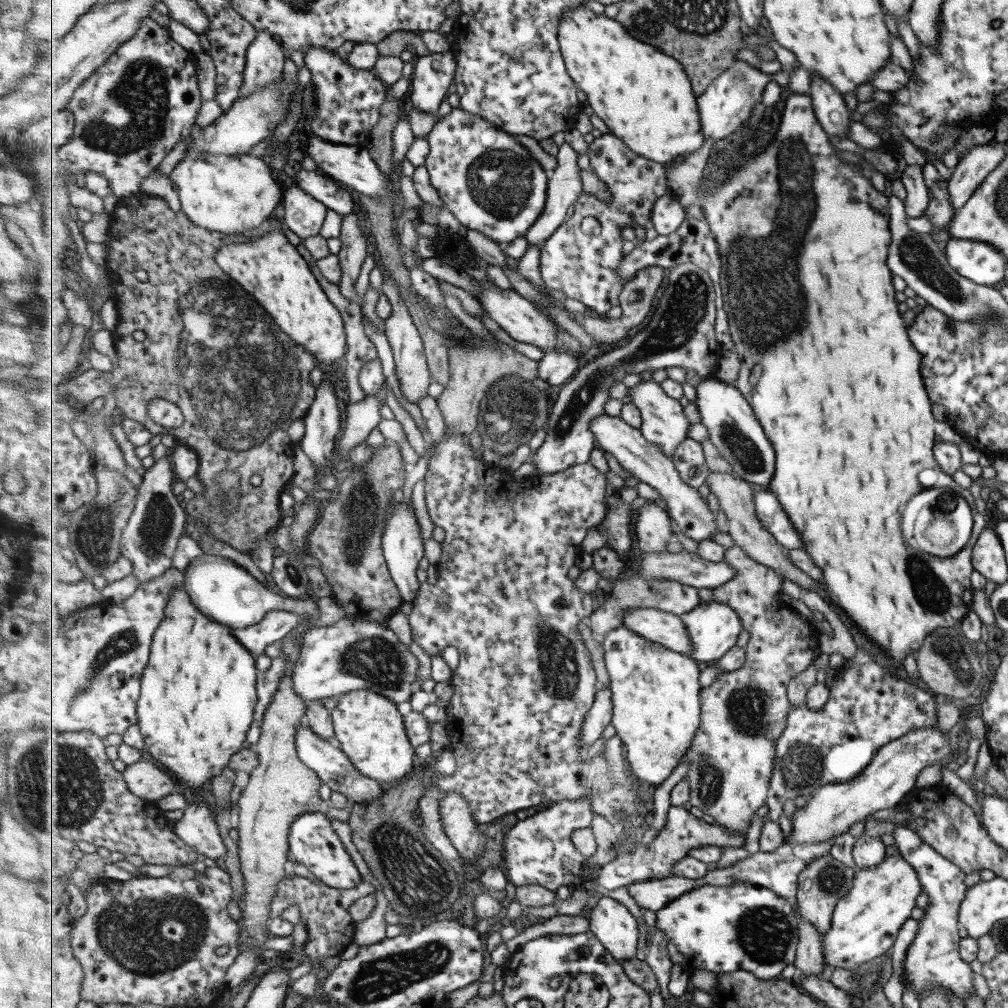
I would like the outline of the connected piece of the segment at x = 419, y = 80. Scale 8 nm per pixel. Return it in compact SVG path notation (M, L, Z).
M453 50L430 53L419 57L413 65L411 104L419 112L437 116L441 102L446 100L449 88L457 74L457 60Z

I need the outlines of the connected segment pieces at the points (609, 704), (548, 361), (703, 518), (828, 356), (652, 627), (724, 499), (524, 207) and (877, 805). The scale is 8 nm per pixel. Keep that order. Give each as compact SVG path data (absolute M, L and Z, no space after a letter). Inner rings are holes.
M610 685L599 687L596 694L596 702L592 711L584 721L584 727L580 731L580 744L578 746L584 751L595 744L603 730L612 724L613 718L613 688Z
M565 349L547 351L538 363L539 378L553 386L567 385L582 366L579 357Z
M605 414L605 416L597 416L593 420L592 429L596 432L600 448L611 453L623 468L632 473L632 476L658 491L668 514L687 537L700 543L720 533L717 528L717 518L715 518L713 510L709 508L707 500L701 496L701 492L697 488L689 486L683 477L679 476L673 459L665 455L661 447L649 442L640 428L630 425L621 416L611 417Z
M789 91L789 93L790 93L790 94L789 94L789 96L788 96L788 97L787 97L787 99L786 99L786 102L785 102L785 106L784 106L784 110L783 110L783 112L782 112L782 118L781 118L781 120L780 120L780 124L779 124L779 127L778 127L778 130L777 130L777 132L776 132L776 133L775 133L775 138L773 138L773 140L771 140L771 144L767 144L767 146L765 146L765 148L763 148L763 150L761 150L761 152L757 152L757 154L753 154L753 156L745 156L745 162L741 162L741 166L737 166L737 168L739 168L739 170L733 170L733 174L731 174L731 177L729 177L729 179L726 179L726 180L723 180L723 183L722 183L722 184L719 184L719 182L717 182L717 186L715 186L715 184L711 184L711 180L709 180L709 184L707 184L707 178L709 178L709 176L707 176L707 170L705 170L705 175L703 175L703 179L701 179L701 181L699 181L699 199L700 199L700 200L699 200L699 202L700 202L700 203L701 203L701 205L702 205L702 208L703 208L703 209L704 209L704 210L705 210L705 219L706 219L706 221L707 221L707 222L708 222L708 223L709 223L709 226L711 226L711 231L712 231L712 232L713 232L713 235L714 235L714 236L715 236L715 237L716 237L716 242L717 242L717 245L718 245L718 250L719 250L719 253L720 253L720 258L721 258L721 267L722 267L722 268L721 268L721 271L722 271L722 272L721 272L721 277L720 277L720 286L721 286L721 287L722 287L722 289L721 289L721 290L722 290L722 296L723 296L723 299L724 299L724 311L725 311L725 312L726 312L726 314L727 314L727 317L728 317L728 326L729 326L729 331L730 331L730 334L731 334L731 337L732 337L732 342L733 342L733 343L734 343L734 347L733 347L733 351L735 351L735 352L736 352L736 353L737 353L737 354L738 354L738 356L739 356L739 357L740 357L740 360L741 360L741 368L740 368L740 374L739 374L739 376L738 376L738 379L737 379L737 380L736 380L736 382L735 382L735 387L736 387L736 388L737 388L737 389L738 389L738 390L739 390L739 391L741 391L741 392L742 392L742 393L743 393L743 394L744 394L744 395L745 395L745 398L747 398L747 400L749 400L749 402L750 402L750 403L751 403L751 406L752 406L752 407L753 407L753 408L754 408L754 411L755 411L755 414L756 414L756 415L757 415L757 418L758 418L758 419L759 419L759 421L761 421L761 425L763 425L763 429L765 429L765 432L766 432L766 433L767 433L767 437L769 437L769 440L771 440L771 443L773 443L773 447L775 447L775 451L777 451L777 468L775 468L775 476L773 476L773 480L771 480L771 482L770 482L770 484L769 484L769 485L768 485L768 486L769 486L769 490L771 490L771 492L773 492L773 493L777 493L777 497L779 497L779 500L781 500L781 503L783 503L783 504L784 504L784 507L785 507L785 511L786 511L786 512L787 512L787 513L788 513L788 514L789 514L789 517L791 517L791 518L792 518L792 522L793 522L793 525L795 525L795 528L796 528L796 529L797 529L797 531L799 531L799 532L800 532L800 533L801 533L801 537L803 537L803 543L805 543L805 548L803 548L803 549L805 549L805 550L806 550L806 551L807 551L807 553L809 553L809 559L811 559L811 563L813 563L813 565L817 565L817 567L819 567L819 569L821 569L821 574L822 574L822 578L821 578L821 579L820 579L820 582L822 582L822 584L823 584L823 588L824 588L824 590L825 590L825 591L826 591L826 592L827 592L827 596L828 596L828 597L827 597L827 600L829 600L829 602L831 602L831 604L833 604L833 606L835 606L835 607L837 607L837 609L838 609L838 610L839 610L839 612L842 612L842 610L843 610L843 612L845 612L845 613L846 613L846 614L847 614L847 616L848 616L848 617L849 617L849 618L850 618L850 620L851 620L851 622L852 622L852 623L853 623L853 625L854 625L854 626L855 626L855 627L856 627L856 628L857 628L857 630L859 630L859 632L860 632L860 635L861 635L861 634L863 634L863 635L864 635L864 636L866 636L866 638L869 638L869 639L870 639L870 640L873 640L873 642L875 642L875 643L876 643L876 644L877 644L877 646L878 646L878 647L879 647L879 648L880 648L880 649L881 649L881 650L882 650L882 651L883 651L883 652L885 652L885 654L887 654L887 656L889 656L889 658L890 658L890 664L891 664L891 665L893 665L893 668L894 668L894 669L895 669L895 668L896 668L896 667L897 667L897 665L902 665L902 666L903 666L903 661L904 661L904 658L905 658L905 656L906 656L906 655L907 655L907 654L908 654L908 653L910 653L910 652L913 652L913 653L914 653L914 654L915 654L915 653L917 653L917 649L919 649L919 647L921 647L921 642L923 642L923 640L925 640L925 635L927 635L927 634L929 634L929 633L930 633L930 632L931 632L931 631L933 631L933 629L935 629L935 628L937 628L937 627L953 627L953 624L955 624L955 622L960 622L960 621L961 621L961 619L962 619L962 618L964 618L964 617L965 617L965 615L966 615L966 614L967 614L967 612L968 612L968 611L969 611L969 610L970 610L970 609L971 609L971 606L972 606L972 604L971 604L971 602L972 602L972 592L973 592L973 588L972 588L972 587L971 587L971 582L970 582L970 574L971 574L971 571L972 571L972 570L973 570L973 566L972 566L972 564L971 564L971 560L970 560L970 558L971 558L971 545L972 545L972 544L973 544L973 541L974 541L974 540L975 540L975 539L977 539L977 536L979 536L979 533L981 533L981 531L982 531L982 530L983 530L983 528L984 528L984 527L985 527L985 526L986 526L986 523L985 523L985 516L984 516L984 514L983 514L983 513L979 513L979 512L977 512L977 511L976 511L976 510L975 510L975 508L973 508L973 504L974 504L974 503L975 503L975 502L977 502L977 501L979 501L979 500L978 500L978 498L977 498L977 496L975 496L975 495L973 495L973 494L972 494L972 493L971 493L971 492L970 492L970 489L968 489L968 488L960 488L960 487L959 487L959 484L957 484L957 483L956 483L956 486L955 486L955 485L954 485L954 486L952 486L952 488L951 488L951 480L949 480L949 475L948 475L948 476L945 476L945 473L943 473L943 472L941 472L941 471L940 471L940 468L939 468L939 467L938 467L938 466L937 466L937 463L936 463L936 462L935 462L935 459L934 459L934 458L933 458L933 454L932 454L932 448L933 448L933 443L935 443L935 441L934 441L934 438L935 438L935 435L937 435L937 436L939 436L939 437L940 437L940 438L941 438L941 439L942 439L942 440L943 440L943 441L945 441L945 442L948 442L948 443L953 443L953 444L954 444L954 445L958 445L958 444L959 444L959 442L963 442L963 441L964 441L964 438L963 438L963 437L962 437L962 436L961 436L961 435L960 435L960 434L959 434L959 433L958 433L958 432L957 432L957 431L955 431L955 429L953 429L953 428L951 428L951 427L950 427L950 426L947 426L947 425L946 425L946 422L940 422L940 421L937 421L937 420L935 420L935 419L934 419L934 418L933 418L933 415L932 415L932 414L931 414L931 403L930 403L930 402L929 402L929 399L928 399L928 396L927 396L927 393L926 393L926 392L925 392L925 389L924 389L924 387L923 387L923 380L922 380L922 379L921 379L921 374L920 374L920 366L921 366L921 358L920 358L920 354L919 354L919 353L918 353L918 352L917 352L917 351L916 351L916 350L915 350L915 348L913 348L913 345L912 345L912 344L911 344L911 341L909 341L909 337L908 337L908 336L907 336L907 333L906 333L906 332L905 332L905 326L903 326L903 322L901 322L901 316L900 316L900 315L899 315L899 310L897 310L897 304L898 304L898 303L897 303L897 302L896 302L896 301L895 301L895 290L894 290L894 289L893 289L893 286L892 286L892 284L891 284L891 279L892 279L892 274L891 274L891 273L890 273L890 271L889 271L889 270L888 270L888 269L887 269L887 266L886 266L886 265L885 265L885 262L886 262L886 256L887 256L887 250L888 250L888 247L889 247L889 244L890 244L890 233L889 233L889 225L888 225L888 224L889 224L889 215L888 215L888 204L887 204L887 197L886 197L886 196L884 196L884 195L883 195L883 194L881 194L881 193L880 193L880 192L879 192L879 191L877 191L877 190L876 190L876 189L875 189L875 188L874 188L874 187L873 187L873 186L872 186L872 185L871 185L871 183L870 183L870 181L869 181L869 178L868 178L868 176L866 176L866 175L865 175L865 171L863 171L863 169L860 169L860 168L859 168L859 166L855 166L855 164L849 164L849 162L843 162L843 160L841 160L841 158L839 158L839 156L837 156L837 154L839 154L839 151L840 151L840 150L839 150L839 149L837 149L837 150L835 150L835 148L833 148L833 146L831 146L831 144L829 144L829 140L827 140L827 136L825 136L825 132L823 132L823 130L821 130L821 127L822 127L822 125L819 125L819 121L818 121L818 120L815 120L815 116L813 116L813 112L811 112L811 103L812 103L812 97L810 97L810 96L809 96L809 95L808 95L808 93L807 93L807 92L806 92L806 93L803 93L803 94L799 94L799 93L793 93L793 92L791 92L791 91ZM925 468L932 468L932 469L933 469L933 470L935 470L935 471L936 471L936 475L937 475L937 480L936 480L936 483L935 483L935 484L934 484L934 486L935 486L935 487L937 487L937 488L939 488L939 487L942 487L942 486L947 486L947 488L951 488L951 489L952 489L952 491L954 491L954 493L956 493L956 494L959 494L959 496L961 496L961 497L963 497L963 498L964 498L964 499L965 499L965 501L966 501L966 502L967 502L967 504L968 504L968 506L969 506L969 509L970 509L970 514L971 514L971 518L972 518L972 522L973 522L973 525L971 525L971 533L969 533L969 539L967 539L967 543L965 543L965 545L963 545L963 548L961 548L961 549L959 549L959 551L957 551L957 553L955 553L955 554L954 554L954 555L951 555L951 556L949 556L949 557L938 557L938 556L935 556L935 555L929 555L929 554L926 554L926 553L923 553L923 552L919 552L919 551L915 551L915 552L913 552L913 551L912 551L912 550L911 550L911 548L910 548L910 546L909 546L909 545L908 545L908 544L907 544L907 543L906 543L906 542L905 542L905 539L903 539L903 537L902 537L902 534L901 534L901 529L900 529L900 517L901 517L901 514L902 514L902 511L903 511L903 510L904 510L904 506L905 506L905 505L906 505L906 504L907 504L907 501L908 501L908 500L909 500L909 499L910 499L910 498L911 498L911 496L915 496L915 494L917 494L917 492L921 492L921 490L923 490L923 489L924 489L924 488L923 488L923 486L921 486L921 484L920 484L920 483L919 483L919 480L918 480L918 478L917 478L917 474L919 474L919 472L921 472L921 470L925 470Z
M635 608L625 612L623 625L675 652L691 656L693 639L683 617L657 608Z
M711 472L706 480L711 493L715 494L722 512L728 519L729 534L734 544L739 545L752 559L766 564L783 575L787 580L791 580L805 590L816 590L815 580L813 580L805 571L793 563L789 557L789 549L777 541L760 522L758 518L757 505L755 505L755 488L753 483L742 481L735 478L732 473Z
M461 106L453 107L435 123L435 129L426 138L430 150L424 166L430 176L430 184L437 189L440 200L459 222L468 229L481 232L490 240L505 246L508 243L526 237L529 229L544 214L549 188L549 176L541 162L529 148L517 141L516 136L498 127L491 121L465 111Z
M937 725L907 732L899 739L886 743L877 750L871 763L860 772L856 779L848 783L825 784L816 794L813 794L813 797L809 798L806 806L799 808L793 814L792 830L789 834L789 838L794 841L793 846L797 843L817 843L817 841L835 838L835 835L845 834L851 824L865 820L867 815L876 810L896 806L915 788L919 772L934 763L941 768L941 784L971 807L977 820L983 826L981 807L976 800L974 790L962 782L953 771L947 769L947 760L951 753L953 753L953 748L949 744L949 734L939 730Z

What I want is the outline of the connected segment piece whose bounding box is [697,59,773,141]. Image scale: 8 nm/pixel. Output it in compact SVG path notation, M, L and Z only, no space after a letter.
M737 59L733 66L723 71L719 79L708 88L705 95L698 97L701 111L701 125L703 125L705 138L719 140L727 138L738 130L753 114L755 106L763 103L763 92L767 84L773 81L773 75L761 72L759 68L754 68L745 62Z

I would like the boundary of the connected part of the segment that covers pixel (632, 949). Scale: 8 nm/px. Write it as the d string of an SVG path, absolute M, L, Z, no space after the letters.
M602 897L595 908L587 911L587 915L591 931L621 964L625 958L637 954L639 926L635 916L621 902Z

